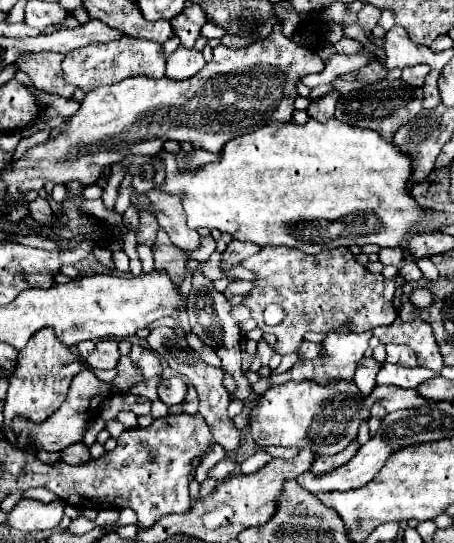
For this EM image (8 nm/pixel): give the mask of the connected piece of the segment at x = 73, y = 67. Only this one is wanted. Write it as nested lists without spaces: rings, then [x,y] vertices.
[[[124,37],[116,42],[106,44],[96,43],[86,47],[76,48],[66,54],[62,62],[62,74],[64,82],[88,92],[96,86],[104,84],[116,84],[130,76],[148,76],[148,78],[164,78],[166,60],[162,54],[162,46],[148,40]]]

